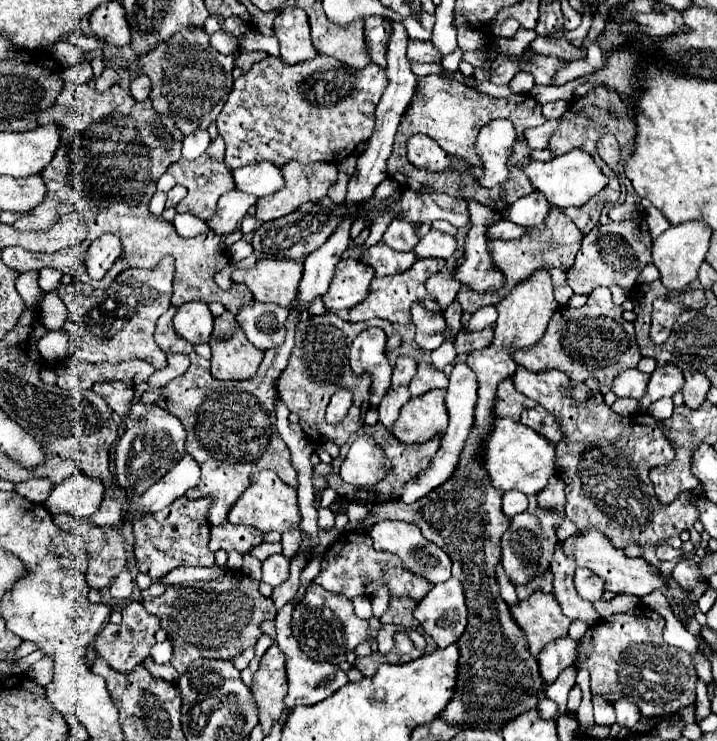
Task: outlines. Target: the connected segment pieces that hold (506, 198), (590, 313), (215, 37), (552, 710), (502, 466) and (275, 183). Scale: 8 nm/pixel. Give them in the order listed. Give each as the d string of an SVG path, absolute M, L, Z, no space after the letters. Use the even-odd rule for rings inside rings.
M428 74L418 78L416 82L416 96L410 100L406 112L404 112L404 120L400 120L400 128L396 132L396 140L394 140L394 150L392 156L388 158L388 176L392 176L398 184L414 190L414 192L454 192L460 194L464 198L476 198L478 202L494 208L494 210L506 210L512 202L516 202L520 196L530 194L534 188L530 186L528 178L526 178L524 167L530 162L530 148L525 140L519 141L518 134L524 132L524 128L530 126L540 126L544 124L544 116L542 116L542 106L530 96L530 94L516 94L510 98L490 98L484 94L474 92L472 88L464 86L462 82L442 76L442 74ZM494 118L506 118L514 124L516 128L517 139L513 147L513 152L509 160L510 176L502 184L502 190L484 190L484 188L476 188L474 190L474 170L468 172L460 172L460 176L442 176L442 174L434 174L434 172L420 172L418 168L412 168L412 164L406 158L406 142L412 134L426 134L432 140L436 140L440 144L440 148L452 156L464 158L470 164L474 164L476 174L480 174L480 162L478 156L474 152L474 140L478 130L492 122ZM522 160L522 170L515 170L514 165Z
M596 288L582 308L558 308L548 322L544 336L536 344L532 344L532 348L516 350L512 358L516 360L516 364L530 368L532 372L556 368L564 372L572 384L582 384L586 378L594 376L600 380L600 392L606 394L610 392L612 380L620 372L636 368L642 358L636 346L634 326L632 322L626 322L622 318L622 310L622 306L616 306L612 302L608 288Z
M216 32L212 34L212 46L218 50L218 52L224 52L224 54L234 54L238 50L238 40L226 32Z
M542 698L540 704L536 706L536 710L540 712L540 718L554 718L556 716L556 702L550 698Z
M494 418L494 426L488 434L488 440L484 440L480 460L484 460L484 468L488 472L488 478L492 480L492 486L500 492L516 488L524 494L536 494L548 484L550 476L556 474L556 446L552 446L532 428L526 428L520 422L508 418Z
M258 162L252 166L244 166L240 170L234 170L234 182L240 192L252 194L256 198L268 196L284 186L280 168L268 162Z

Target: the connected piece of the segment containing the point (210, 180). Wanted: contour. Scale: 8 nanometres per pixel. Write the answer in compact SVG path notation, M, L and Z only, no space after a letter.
M218 136L216 140L210 142L208 150L204 156L200 156L200 160L184 160L180 158L178 162L174 162L168 172L174 176L176 184L184 186L188 190L186 198L176 206L176 212L190 212L202 220L208 220L214 212L216 212L216 202L218 198L232 190L232 172L230 168L224 164L224 140Z

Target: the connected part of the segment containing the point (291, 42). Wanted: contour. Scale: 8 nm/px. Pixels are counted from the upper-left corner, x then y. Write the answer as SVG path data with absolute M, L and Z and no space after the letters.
M284 8L276 16L272 30L280 40L280 58L286 64L298 64L318 54L310 40L310 24L304 10Z

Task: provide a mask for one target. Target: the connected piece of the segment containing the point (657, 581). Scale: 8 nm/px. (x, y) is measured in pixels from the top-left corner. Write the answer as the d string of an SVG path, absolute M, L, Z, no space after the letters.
M590 528L588 532L580 532L576 538L566 540L566 542L562 544L562 548L564 548L566 556L568 556L570 560L574 560L578 566L588 568L588 570L592 570L596 576L604 578L604 580L606 580L606 590L616 592L616 594L632 594L632 596L638 596L638 598L648 596L648 594L652 594L652 592L658 590L658 592L662 592L662 594L666 596L666 600L668 600L670 606L682 606L682 608L684 608L682 618L680 618L680 622L682 622L684 626L688 626L688 622L694 618L692 602L686 598L686 596L688 596L688 590L686 590L686 588L680 588L680 584L672 582L672 592L670 592L670 580L666 580L666 578L658 572L656 566L650 566L650 564L648 564L646 560L642 560L642 558L628 558L628 556L624 556L624 552L618 550L618 548L614 548L614 546L610 544L610 540L608 540L602 532L598 532L596 528Z

